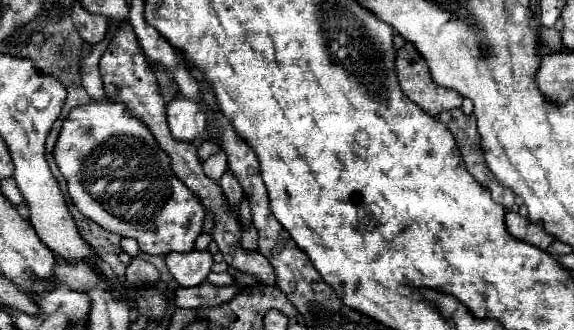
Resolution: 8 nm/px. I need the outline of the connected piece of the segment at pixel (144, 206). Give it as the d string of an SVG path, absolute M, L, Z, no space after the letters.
M110 101L74 107L60 129L54 161L84 217L112 233L138 239L144 253L194 249L204 223L204 207L172 173L168 155L158 147L154 135L124 105Z

